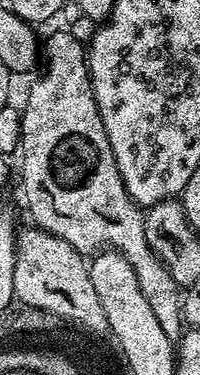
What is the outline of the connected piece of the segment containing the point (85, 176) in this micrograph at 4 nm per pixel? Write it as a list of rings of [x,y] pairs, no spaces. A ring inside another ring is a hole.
[[[73,31],[54,32],[44,40],[44,64],[46,69],[33,77],[34,85],[26,96],[26,108],[22,113],[22,196],[26,199],[26,208],[35,225],[45,232],[59,236],[69,246],[83,254],[94,254],[99,250],[113,250],[130,263],[138,279],[144,298],[148,298],[148,306],[152,306],[152,314],[156,314],[161,329],[170,341],[177,341],[181,335],[184,321],[182,319],[182,292],[179,284],[168,274],[162,259],[148,246],[148,238],[144,238],[143,209],[135,204],[128,194],[124,182],[120,178],[120,170],[116,166],[116,158],[112,154],[112,146],[108,142],[108,134],[104,134],[104,124],[100,122],[100,114],[96,100],[92,94],[90,75],[86,65],[87,45],[73,36]]]

